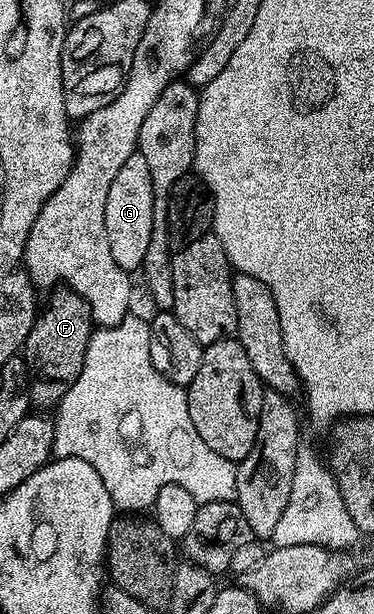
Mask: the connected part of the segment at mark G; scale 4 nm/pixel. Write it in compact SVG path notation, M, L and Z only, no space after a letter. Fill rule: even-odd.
M138 151L125 159L109 186L109 196L105 199L105 235L109 235L109 251L117 267L130 274L142 270L145 250L149 239L153 239L153 175L149 175L145 155Z

